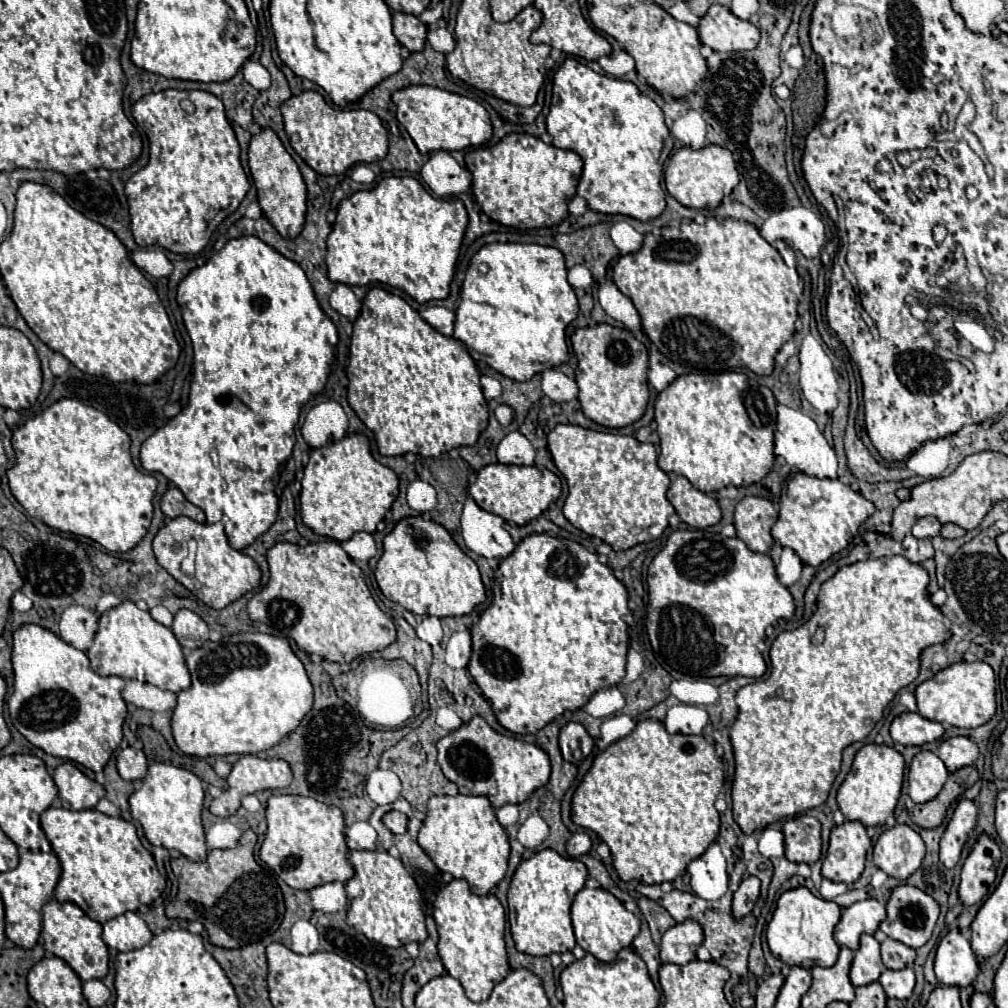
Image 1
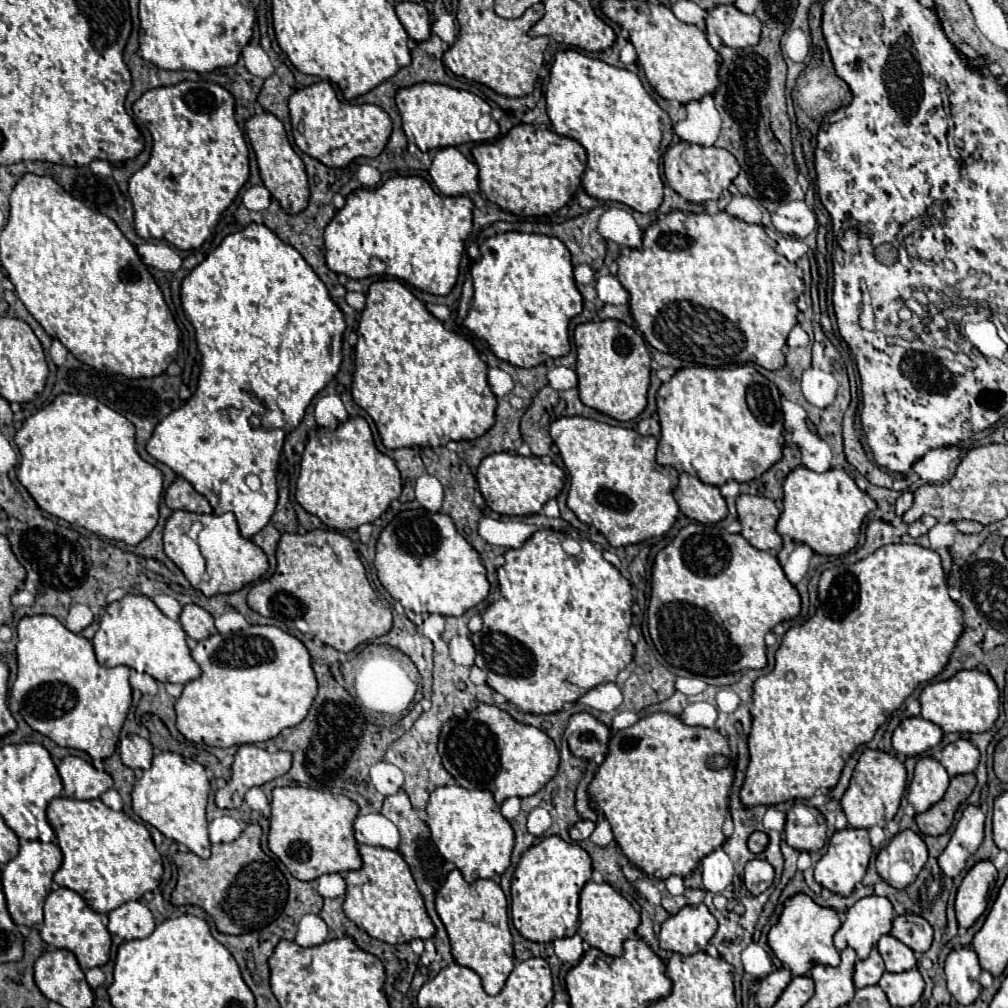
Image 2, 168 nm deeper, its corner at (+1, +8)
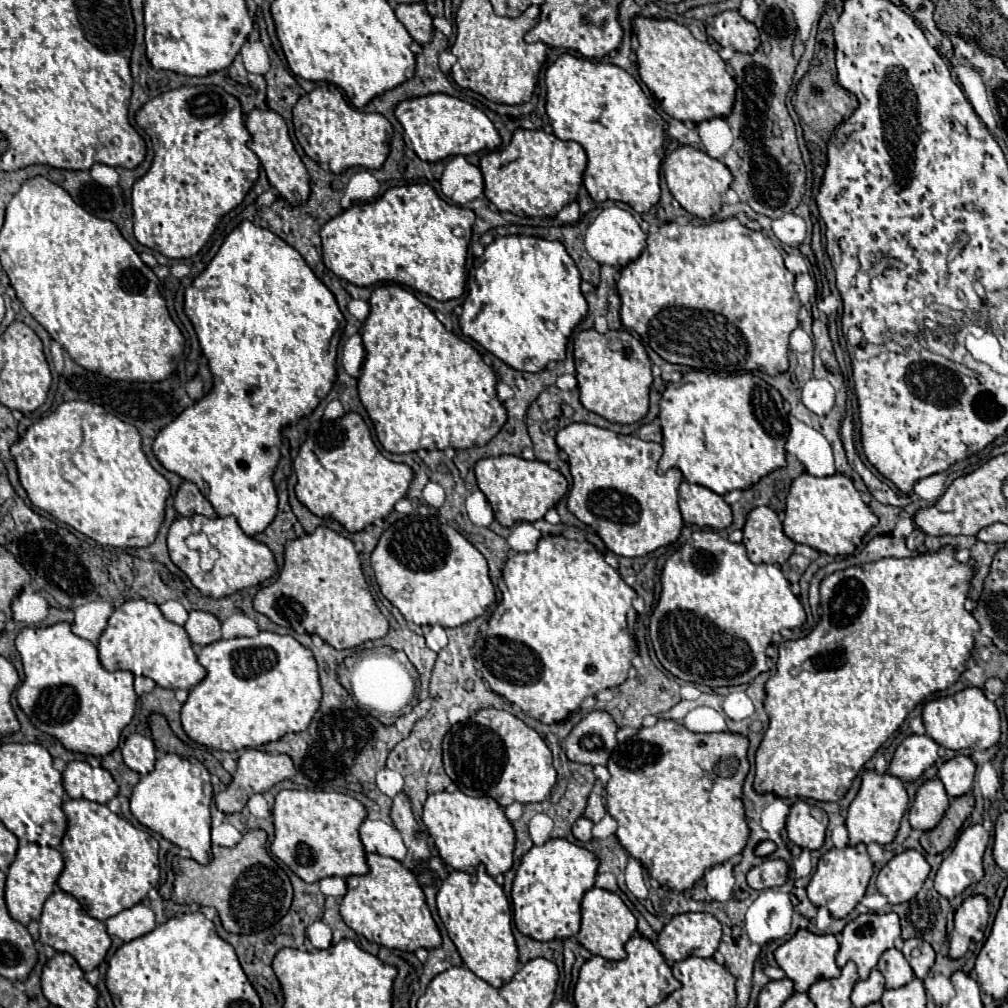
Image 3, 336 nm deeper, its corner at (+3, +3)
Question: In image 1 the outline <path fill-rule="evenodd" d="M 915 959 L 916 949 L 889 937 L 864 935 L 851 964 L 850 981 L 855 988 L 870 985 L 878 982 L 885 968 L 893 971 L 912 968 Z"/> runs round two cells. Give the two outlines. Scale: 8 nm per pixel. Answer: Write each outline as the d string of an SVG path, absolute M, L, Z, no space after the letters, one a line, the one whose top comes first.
M877 936L861 937L849 974L855 988L878 982L879 976L885 971L886 967L880 955L880 942L881 939Z
M881 937L880 955L886 969L898 971L912 968L916 959L916 949L907 947L899 941L889 937Z

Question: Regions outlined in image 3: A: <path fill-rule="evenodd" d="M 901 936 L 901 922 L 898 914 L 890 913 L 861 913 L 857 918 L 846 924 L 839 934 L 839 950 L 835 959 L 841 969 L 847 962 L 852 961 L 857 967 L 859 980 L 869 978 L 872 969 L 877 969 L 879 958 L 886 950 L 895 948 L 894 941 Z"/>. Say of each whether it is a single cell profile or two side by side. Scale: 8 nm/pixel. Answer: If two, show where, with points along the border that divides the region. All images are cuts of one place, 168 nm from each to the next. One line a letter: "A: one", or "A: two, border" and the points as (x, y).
A: one

